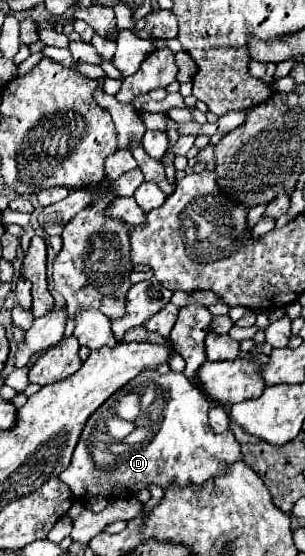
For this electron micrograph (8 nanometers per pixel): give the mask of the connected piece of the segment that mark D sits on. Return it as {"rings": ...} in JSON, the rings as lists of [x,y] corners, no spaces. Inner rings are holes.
{"rings":[[[145,369],[141,377],[131,379],[91,415],[73,451],[71,465],[59,475],[59,479],[65,481],[73,495],[81,501],[91,497],[131,497],[149,483],[163,489],[169,483],[177,483],[181,487],[203,485],[209,477],[219,475],[223,465],[243,459],[239,449],[241,445],[235,441],[231,431],[221,435],[213,433],[207,419],[209,409],[211,401],[199,393],[199,389],[195,389],[195,385],[191,385],[183,373],[169,371],[161,375]],[[131,393],[141,397],[141,413],[133,421],[135,429],[125,439],[117,441],[107,431],[107,419],[117,413],[119,399]]]}

